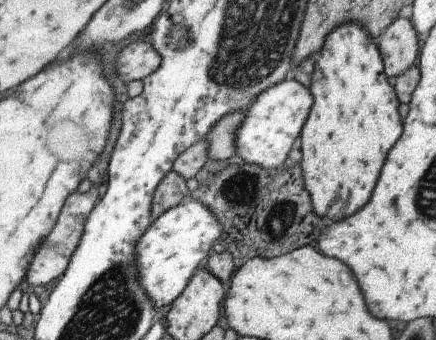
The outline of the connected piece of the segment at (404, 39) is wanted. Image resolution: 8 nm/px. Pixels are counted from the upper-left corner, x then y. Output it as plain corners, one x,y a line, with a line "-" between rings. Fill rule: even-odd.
396,18
376,39
389,79
404,73
418,60
420,43
411,19

